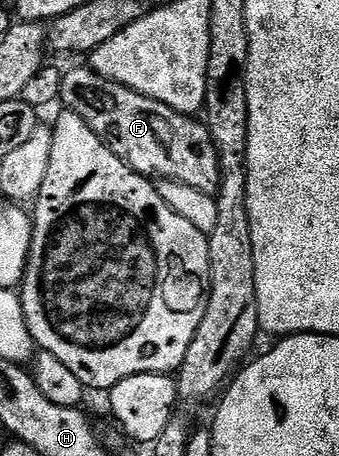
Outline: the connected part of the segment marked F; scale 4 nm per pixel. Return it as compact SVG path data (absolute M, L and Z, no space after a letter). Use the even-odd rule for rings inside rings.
M91 66L65 72L60 103L68 111L79 114L98 138L140 176L174 180L176 184L186 184L216 197L221 185L219 154L208 124L200 119L171 110L171 106L147 98L99 74Z

